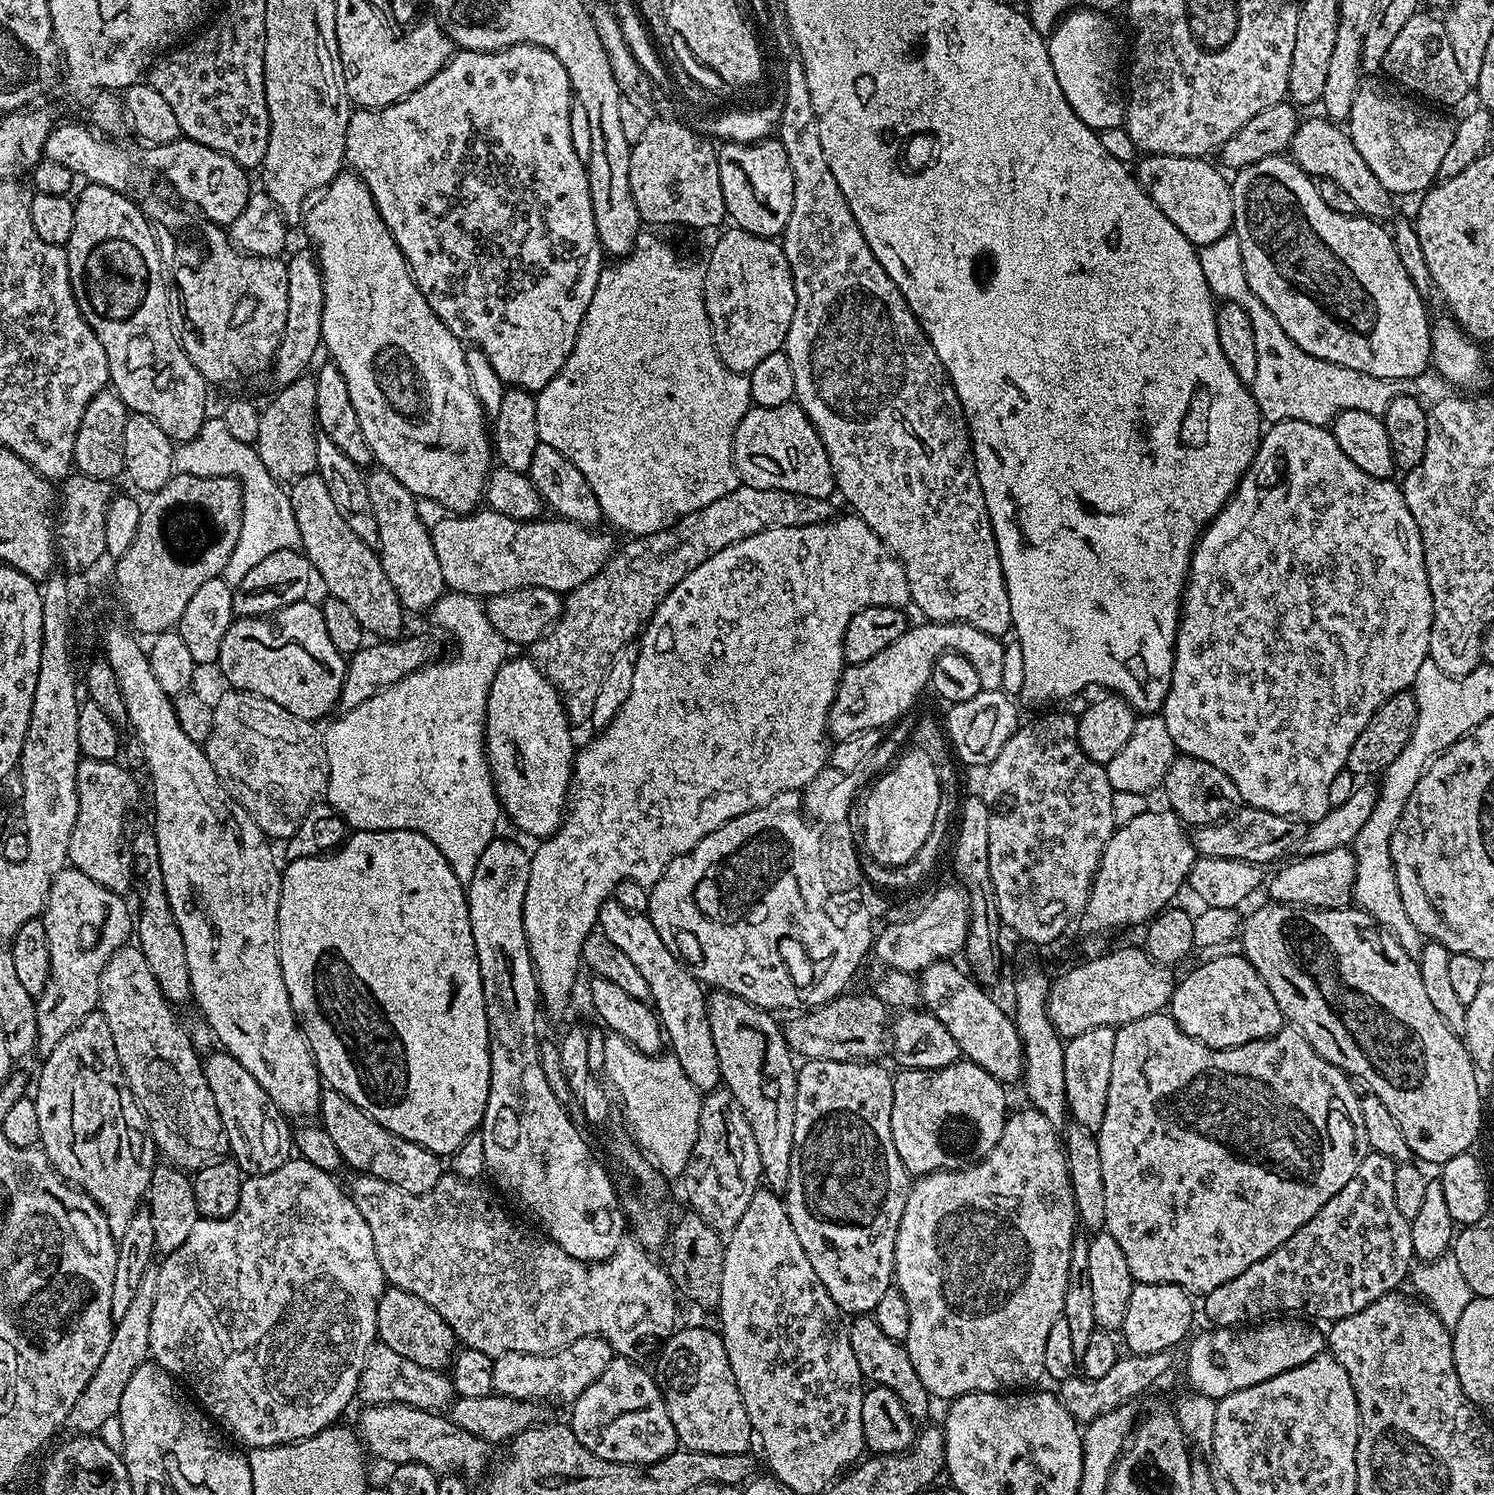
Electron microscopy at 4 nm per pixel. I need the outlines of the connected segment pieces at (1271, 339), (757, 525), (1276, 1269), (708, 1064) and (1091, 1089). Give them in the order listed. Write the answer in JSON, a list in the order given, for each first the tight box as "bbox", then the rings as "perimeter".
[{"bbox":[1199,231,1417,426],"perimeter":[[[1235,231],[1218,238],[1218,242],[1203,245],[1199,254],[1202,274],[1206,274],[1206,282],[1213,297],[1234,302],[1250,314],[1250,326],[1254,326],[1254,350],[1258,350],[1258,374],[1250,387],[1265,421],[1301,420],[1328,426],[1337,414],[1346,410],[1366,410],[1366,414],[1383,417],[1394,398],[1402,393],[1412,394],[1417,391],[1416,380],[1374,378],[1365,372],[1314,358],[1314,354],[1306,354],[1306,350],[1302,350],[1302,346],[1290,339],[1286,330],[1278,326],[1278,318],[1274,318],[1274,314],[1270,314],[1268,307],[1250,290]]]},{"bbox":[530,486,833,725],"perimeter":[[[738,486],[733,492],[718,498],[718,502],[710,502],[710,506],[694,514],[686,514],[670,528],[663,528],[661,532],[649,536],[629,539],[627,541],[629,544],[621,552],[619,549],[613,554],[603,570],[594,574],[594,578],[590,578],[590,582],[582,582],[582,586],[578,586],[563,597],[560,619],[530,646],[531,659],[540,665],[544,677],[560,693],[569,721],[573,725],[587,725],[591,721],[594,714],[594,701],[598,699],[598,689],[602,687],[602,678],[606,678],[606,670],[610,670],[610,662],[614,654],[618,654],[618,650],[629,647],[630,642],[637,639],[638,633],[652,617],[660,601],[668,591],[678,586],[678,582],[682,582],[682,578],[686,578],[686,574],[690,574],[690,570],[702,566],[702,562],[718,554],[718,550],[726,550],[726,546],[742,538],[762,534],[762,530],[823,524],[824,521],[833,519],[832,503],[831,499],[810,498],[786,490],[758,490]]]},{"bbox":[1203,1151,1414,1328],"perimeter":[[[1369,1151],[1368,1156],[1362,1158],[1362,1166],[1358,1166],[1358,1170],[1354,1170],[1354,1178],[1350,1178],[1350,1182],[1346,1182],[1346,1186],[1342,1186],[1342,1190],[1338,1190],[1338,1194],[1334,1194],[1334,1198],[1330,1198],[1330,1202],[1326,1202],[1326,1206],[1322,1206],[1322,1210],[1318,1210],[1318,1214],[1314,1214],[1314,1218],[1310,1218],[1310,1222],[1306,1222],[1306,1226],[1302,1226],[1289,1240],[1282,1242],[1282,1246],[1278,1246],[1270,1254],[1266,1254],[1266,1258],[1254,1262],[1254,1266],[1250,1266],[1250,1270],[1242,1270],[1242,1274],[1238,1274],[1238,1278],[1230,1278],[1230,1282],[1222,1282],[1222,1286],[1207,1292],[1203,1300],[1204,1316],[1209,1320],[1209,1325],[1218,1328],[1235,1328],[1247,1325],[1249,1322],[1259,1321],[1261,1318],[1271,1317],[1268,1316],[1271,1312],[1295,1314],[1297,1317],[1311,1318],[1316,1322],[1321,1322],[1320,1320],[1335,1322],[1350,1314],[1358,1314],[1358,1310],[1370,1306],[1370,1302],[1382,1298],[1388,1292],[1397,1291],[1401,1287],[1399,1284],[1403,1280],[1405,1283],[1406,1277],[1409,1275],[1414,1263],[1414,1255],[1411,1246],[1410,1222],[1406,1218],[1402,1218],[1402,1214],[1394,1202],[1394,1170],[1396,1165],[1397,1161],[1386,1158],[1377,1152]]]},{"bbox":[598,898,721,1093],"perimeter":[[[609,898],[600,908],[598,928],[606,934],[606,938],[610,938],[610,942],[614,942],[614,946],[618,946],[618,950],[622,950],[622,954],[626,954],[626,958],[630,958],[630,962],[634,962],[635,968],[642,973],[642,978],[646,978],[646,986],[650,986],[651,1007],[660,1020],[671,1055],[676,1057],[678,1066],[686,1070],[686,1078],[690,1078],[692,1085],[701,1093],[713,1091],[721,1083],[718,1050],[714,1050],[714,1037],[710,1035],[708,1002],[700,981],[693,978],[684,963],[666,946],[666,942],[662,942],[658,930],[654,930],[654,922],[647,914],[626,910],[623,906],[618,906],[616,899]]]},{"bbox":[1064,1026,1116,1133],"perimeter":[[[1098,1026],[1071,1037],[1064,1045],[1064,1077],[1066,1078],[1066,1102],[1069,1117],[1092,1133],[1099,1133],[1102,1118],[1106,1118],[1106,1094],[1110,1094],[1110,1069],[1114,1062],[1114,1038],[1116,1029]]]}]

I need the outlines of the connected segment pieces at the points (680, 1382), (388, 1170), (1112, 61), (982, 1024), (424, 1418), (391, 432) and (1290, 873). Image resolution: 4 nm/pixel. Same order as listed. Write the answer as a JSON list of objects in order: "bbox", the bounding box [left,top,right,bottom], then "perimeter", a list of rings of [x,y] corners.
[{"bbox":[654,1328,754,1454],"perimeter":[[[682,1328],[663,1341],[664,1349],[654,1367],[656,1385],[664,1396],[670,1422],[674,1422],[677,1441],[706,1454],[748,1452],[754,1444],[754,1433],[730,1370],[724,1337],[713,1329]]]},{"bbox":[318,1091,445,1194],"perimeter":[[[321,1091],[318,1120],[337,1146],[343,1163],[348,1168],[357,1168],[357,1173],[382,1178],[382,1182],[390,1182],[410,1194],[430,1191],[440,1181],[441,1176],[445,1175],[445,1165],[444,1168],[440,1165],[443,1164],[441,1157],[435,1152],[386,1130],[386,1126],[354,1106],[354,1102],[350,1102],[350,1098],[346,1098],[341,1092]]]},{"bbox":[1047,10,1125,129],"perimeter":[[[1073,10],[1052,29],[1047,37],[1050,66],[1054,66],[1054,78],[1058,78],[1058,86],[1062,86],[1062,94],[1066,102],[1086,122],[1086,126],[1094,129],[1119,128],[1124,122],[1125,97],[1122,95],[1122,60],[1116,57],[1116,40],[1112,37],[1112,24],[1105,13],[1100,10]]]},{"bbox":[919,959,1024,1086],"perimeter":[[[951,959],[939,960],[919,973],[920,999],[923,1007],[931,1012],[960,1047],[961,1057],[973,1060],[986,1074],[1005,1086],[1019,1081],[1022,1076],[1024,1047],[1016,1029],[1016,1021],[1004,1013],[1004,1008],[991,996],[985,985],[977,982],[963,967],[952,964]]]},{"bbox":[358,1404,490,1478],"perimeter":[[[373,1404],[361,1409],[358,1435],[365,1449],[381,1456],[388,1466],[425,1464],[437,1474],[459,1474],[465,1478],[473,1478],[489,1467],[490,1445],[459,1428],[447,1415],[409,1404]]]},{"bbox":[303,170,494,513],"perimeter":[[[344,170],[333,178],[311,201],[303,224],[309,238],[316,243],[314,255],[322,274],[322,348],[332,355],[329,356],[331,363],[336,364],[338,370],[342,370],[342,378],[346,378],[350,402],[354,402],[362,434],[366,434],[366,442],[370,442],[373,461],[383,471],[394,474],[413,496],[442,502],[445,513],[477,511],[494,464],[494,449],[489,421],[470,386],[465,345],[450,334],[430,308],[430,302],[426,302],[422,290],[418,290],[394,234],[390,234],[386,222],[382,222],[366,182],[355,172]]]},{"bbox":[1267,847,1356,908],"perimeter":[[[1351,847],[1326,850],[1322,854],[1300,856],[1293,864],[1280,868],[1268,884],[1267,899],[1305,908],[1347,908],[1353,903],[1356,855]]]}]

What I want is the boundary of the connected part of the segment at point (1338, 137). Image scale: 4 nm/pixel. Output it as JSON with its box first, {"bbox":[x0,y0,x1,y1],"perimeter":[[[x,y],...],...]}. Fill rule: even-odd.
{"bbox":[1290,118,1393,222],"perimeter":[[[1327,118],[1320,120],[1301,119],[1296,127],[1296,133],[1290,147],[1291,159],[1295,160],[1299,168],[1313,178],[1323,178],[1338,182],[1350,198],[1354,198],[1356,211],[1359,215],[1369,217],[1377,222],[1384,222],[1393,215],[1393,193],[1388,192],[1378,178],[1374,178],[1374,170],[1366,166],[1362,154],[1358,154],[1358,146],[1354,146],[1352,137],[1339,123]],[[1388,216],[1388,217],[1387,217]]]}

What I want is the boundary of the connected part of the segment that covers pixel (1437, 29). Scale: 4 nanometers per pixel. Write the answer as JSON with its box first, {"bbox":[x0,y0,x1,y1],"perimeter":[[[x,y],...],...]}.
{"bbox":[1382,10,1470,104],"perimeter":[[[1424,10],[1417,11],[1394,37],[1390,50],[1386,50],[1382,72],[1393,80],[1393,85],[1401,84],[1405,93],[1416,98],[1425,96],[1436,104],[1460,104],[1464,95],[1470,92],[1470,85],[1462,78],[1462,69],[1454,59],[1454,49],[1450,46],[1443,19]]]}

